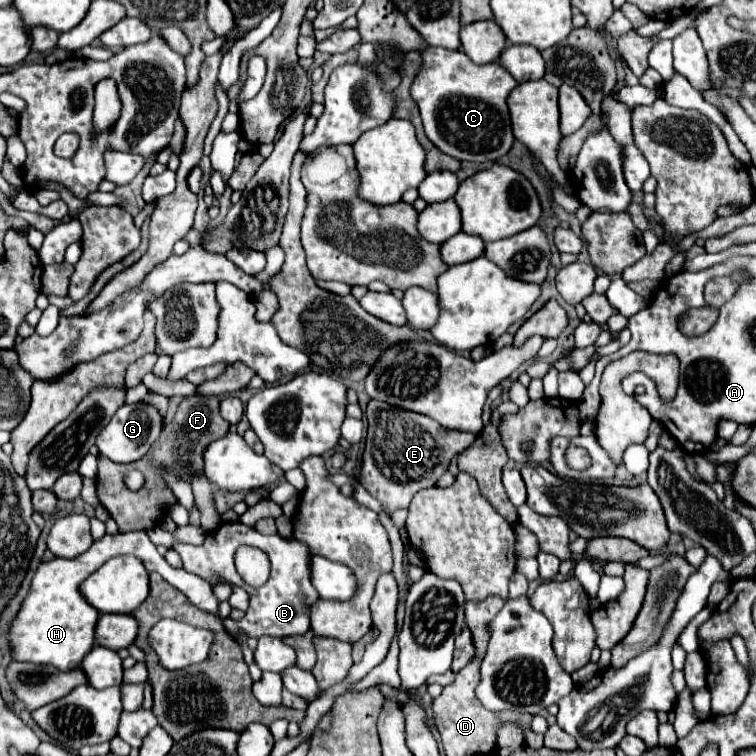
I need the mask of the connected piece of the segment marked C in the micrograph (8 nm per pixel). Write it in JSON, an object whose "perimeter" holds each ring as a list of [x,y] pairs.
{"perimeter":[[[428,46],[422,52],[422,64],[420,64],[418,74],[412,80],[410,94],[414,102],[420,106],[420,116],[424,122],[426,136],[430,138],[430,142],[434,142],[434,146],[438,146],[444,154],[450,154],[458,160],[472,160],[472,162],[482,164],[482,162],[494,162],[502,158],[514,142],[506,98],[510,90],[516,86],[518,84],[514,82],[510,72],[502,70],[502,66],[498,66],[496,62],[480,66],[480,64],[470,62],[466,54],[462,54],[460,50]]]}

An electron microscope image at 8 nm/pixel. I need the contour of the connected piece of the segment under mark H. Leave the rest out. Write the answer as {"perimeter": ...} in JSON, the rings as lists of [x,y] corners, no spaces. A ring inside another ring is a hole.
{"perimeter":[[[118,532],[114,536],[106,534],[104,538],[96,540],[84,554],[72,560],[52,558],[38,566],[30,584],[30,592],[22,600],[16,618],[10,622],[8,644],[12,650],[12,658],[18,662],[52,664],[62,672],[78,668],[82,658],[94,648],[94,626],[100,616],[100,612],[80,596],[78,586],[84,578],[88,578],[94,570],[98,570],[106,560],[118,554],[136,556],[148,572],[158,572],[166,582],[170,582],[174,588],[184,592],[194,606],[206,612],[214,612],[214,614],[218,612],[218,600],[212,594],[212,586],[204,578],[190,574],[184,568],[172,568],[164,560],[164,556],[158,554],[156,546],[150,542],[146,532],[126,532],[126,534]]]}

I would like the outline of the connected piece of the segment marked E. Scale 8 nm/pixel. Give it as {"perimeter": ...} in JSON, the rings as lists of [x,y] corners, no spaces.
{"perimeter":[[[380,400],[368,402],[366,418],[368,418],[368,436],[366,436],[362,462],[360,462],[358,480],[376,500],[382,502],[388,516],[392,516],[398,508],[408,508],[410,500],[414,498],[416,492],[420,492],[424,488],[432,488],[436,484],[436,480],[448,470],[450,460],[464,450],[464,440],[470,440],[470,434],[466,434],[466,432],[448,432],[442,426],[438,426],[438,422],[434,422],[432,418],[390,406]]]}

